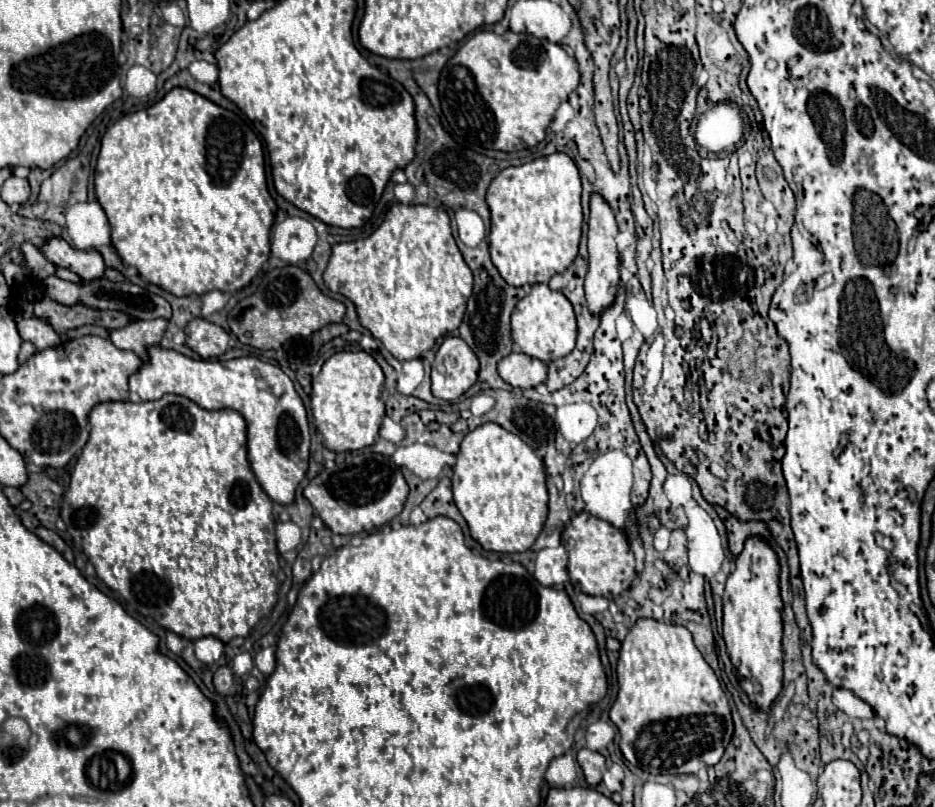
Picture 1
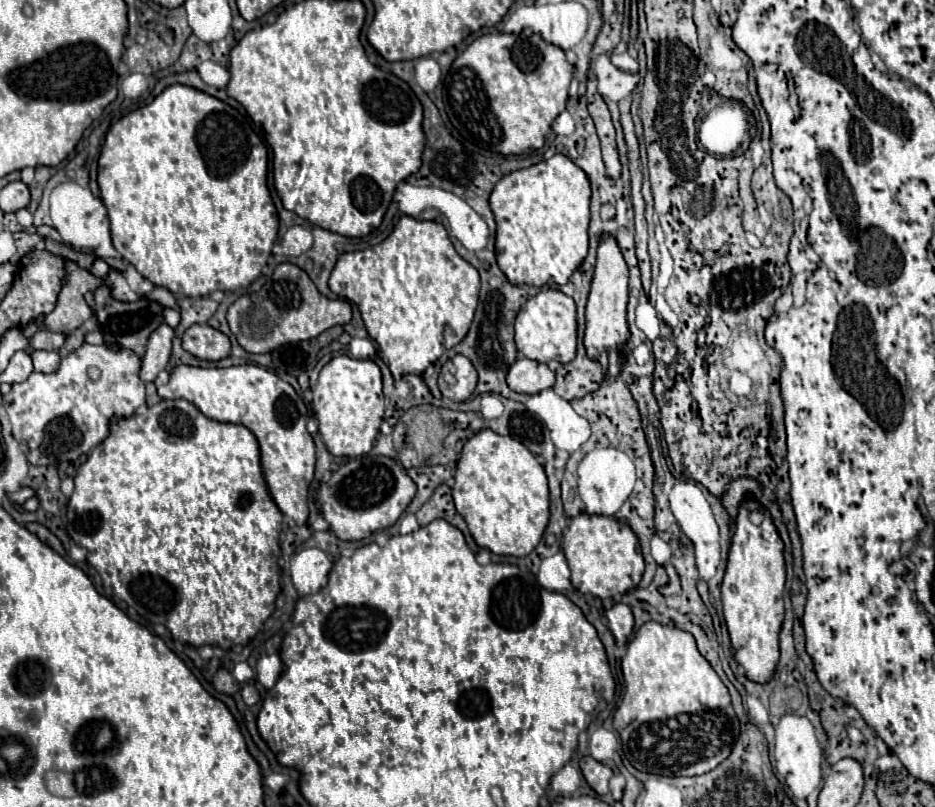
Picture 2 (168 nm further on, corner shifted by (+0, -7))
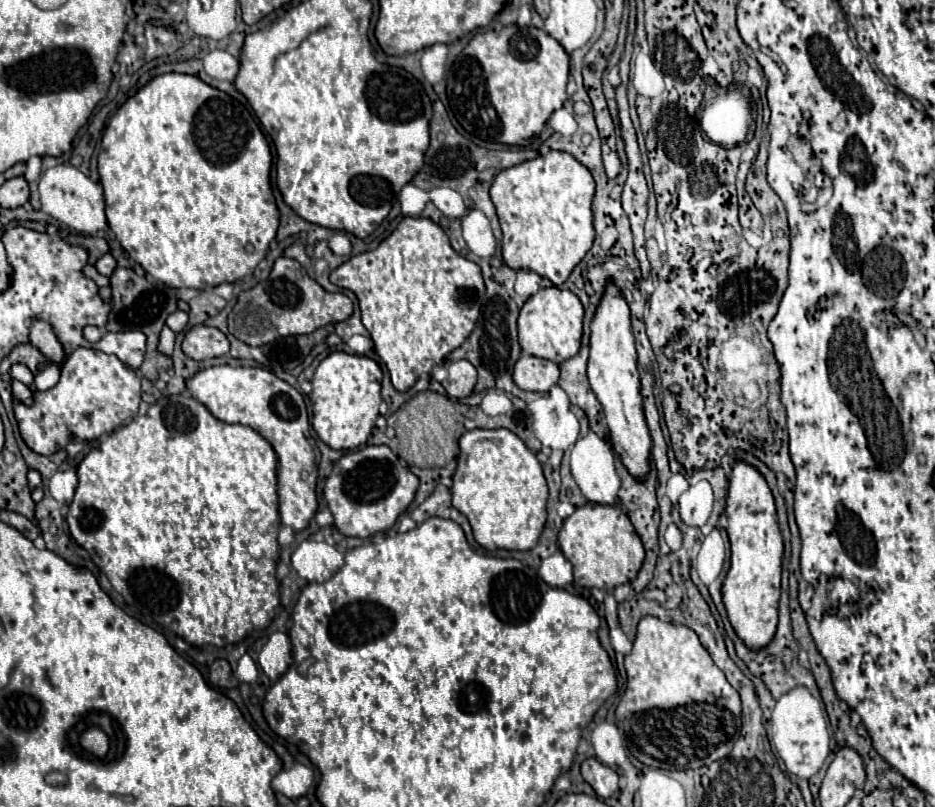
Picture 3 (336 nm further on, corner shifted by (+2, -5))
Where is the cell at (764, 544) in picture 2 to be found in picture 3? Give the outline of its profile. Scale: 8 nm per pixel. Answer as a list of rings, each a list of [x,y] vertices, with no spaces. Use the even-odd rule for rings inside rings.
[[[745,461],[733,463],[733,477],[729,481],[727,493],[727,533],[731,541],[731,567],[723,581],[723,603],[729,615],[729,621],[737,635],[747,643],[749,649],[763,649],[775,637],[777,629],[777,603],[779,603],[779,589],[781,589],[781,559],[783,559],[783,539],[777,523],[775,501],[765,477]]]

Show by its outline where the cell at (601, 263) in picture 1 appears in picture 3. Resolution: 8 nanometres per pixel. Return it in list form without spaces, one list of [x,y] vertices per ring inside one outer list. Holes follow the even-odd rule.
[[[609,283],[591,323],[591,353],[589,353],[587,375],[589,375],[591,389],[603,407],[609,439],[613,443],[615,453],[619,455],[623,467],[633,477],[637,477],[637,481],[645,481],[647,473],[651,471],[649,457],[651,457],[653,439],[643,415],[643,397],[641,397],[641,383],[637,371],[635,341],[631,333],[629,305],[625,303],[625,299],[621,297],[619,289],[613,283]]]

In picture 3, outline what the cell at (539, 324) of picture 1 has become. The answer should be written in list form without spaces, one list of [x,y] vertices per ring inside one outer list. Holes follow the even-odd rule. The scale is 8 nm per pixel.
[[[557,287],[541,289],[539,293],[527,299],[519,313],[519,345],[529,355],[563,363],[579,351],[581,337],[583,337],[583,305],[579,297],[571,291]]]

